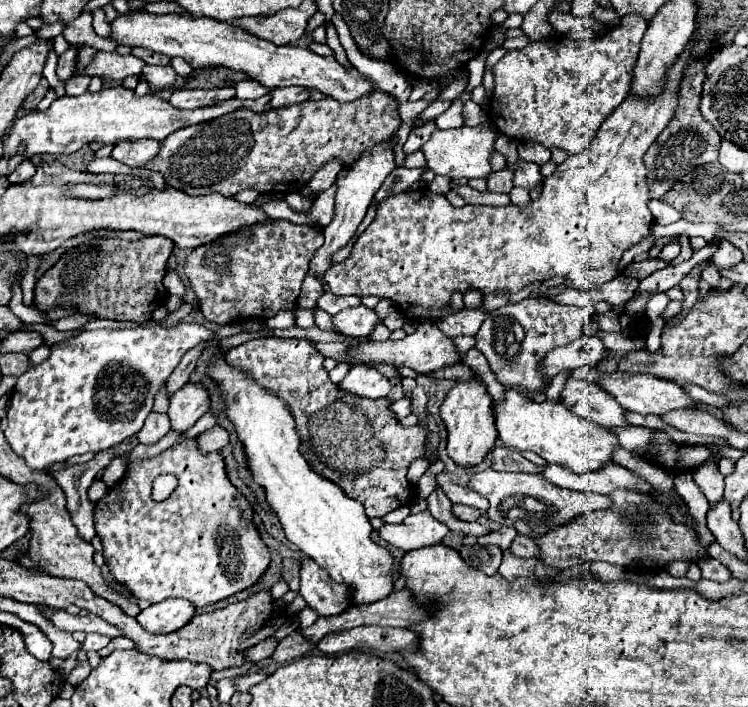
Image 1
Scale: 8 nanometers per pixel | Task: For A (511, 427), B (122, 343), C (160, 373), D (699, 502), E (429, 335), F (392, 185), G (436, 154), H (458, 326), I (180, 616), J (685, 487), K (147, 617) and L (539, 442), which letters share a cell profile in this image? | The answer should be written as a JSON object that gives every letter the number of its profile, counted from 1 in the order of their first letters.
{"A":1,"B":2,"C":2,"D":3,"E":4,"F":5,"G":6,"H":7,"I":8,"J":3,"K":8,"L":1}

